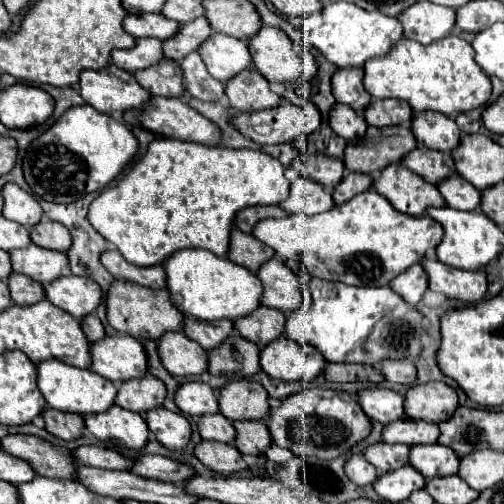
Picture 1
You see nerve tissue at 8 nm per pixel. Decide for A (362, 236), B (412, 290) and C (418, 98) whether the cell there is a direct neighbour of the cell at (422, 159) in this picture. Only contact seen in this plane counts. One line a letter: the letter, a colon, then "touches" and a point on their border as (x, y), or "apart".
A: apart
B: apart
C: apart

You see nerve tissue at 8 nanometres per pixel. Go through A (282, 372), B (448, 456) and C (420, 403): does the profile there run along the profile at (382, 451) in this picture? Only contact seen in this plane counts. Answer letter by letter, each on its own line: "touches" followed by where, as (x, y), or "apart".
A: apart
B: touches (407, 455)
C: apart

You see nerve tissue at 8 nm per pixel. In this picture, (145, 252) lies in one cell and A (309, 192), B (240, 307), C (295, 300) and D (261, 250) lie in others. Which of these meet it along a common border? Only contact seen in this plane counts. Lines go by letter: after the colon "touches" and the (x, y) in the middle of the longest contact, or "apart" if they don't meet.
A: touches (288, 194)
B: touches (195, 248)
C: apart
D: touches (228, 241)

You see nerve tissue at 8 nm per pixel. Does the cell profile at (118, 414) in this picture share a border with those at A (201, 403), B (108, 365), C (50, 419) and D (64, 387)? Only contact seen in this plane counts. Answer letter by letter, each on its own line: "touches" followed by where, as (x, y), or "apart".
A: apart
B: apart
C: touches (83, 421)
D: touches (98, 412)

